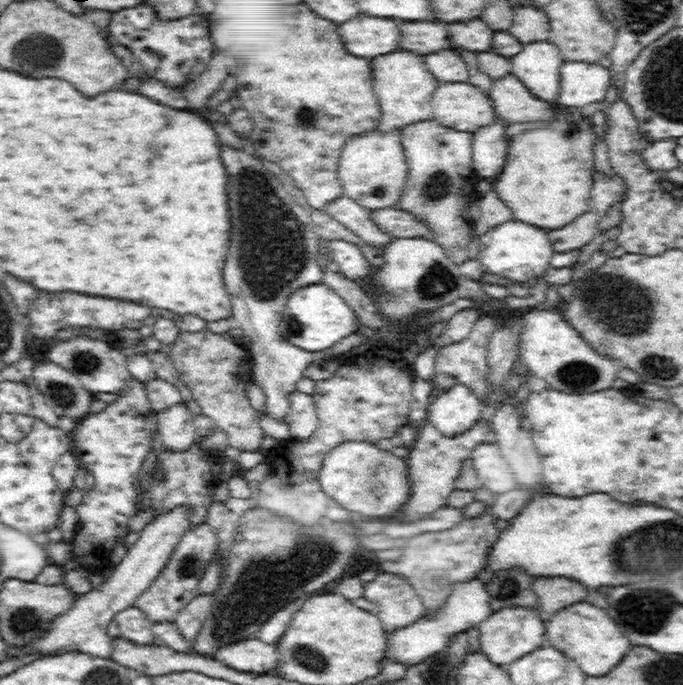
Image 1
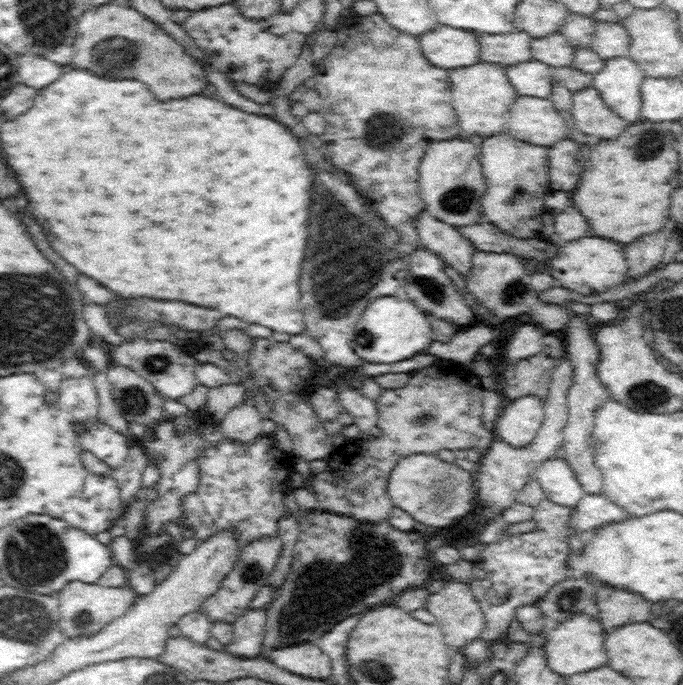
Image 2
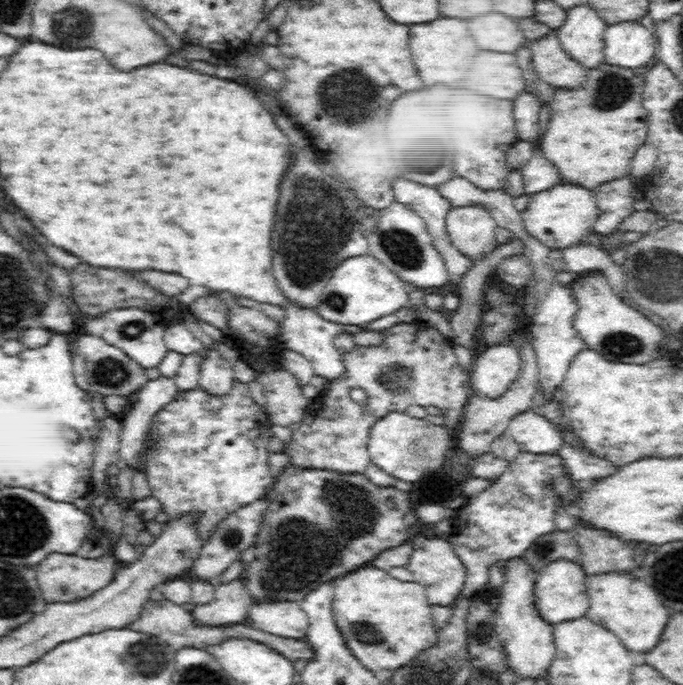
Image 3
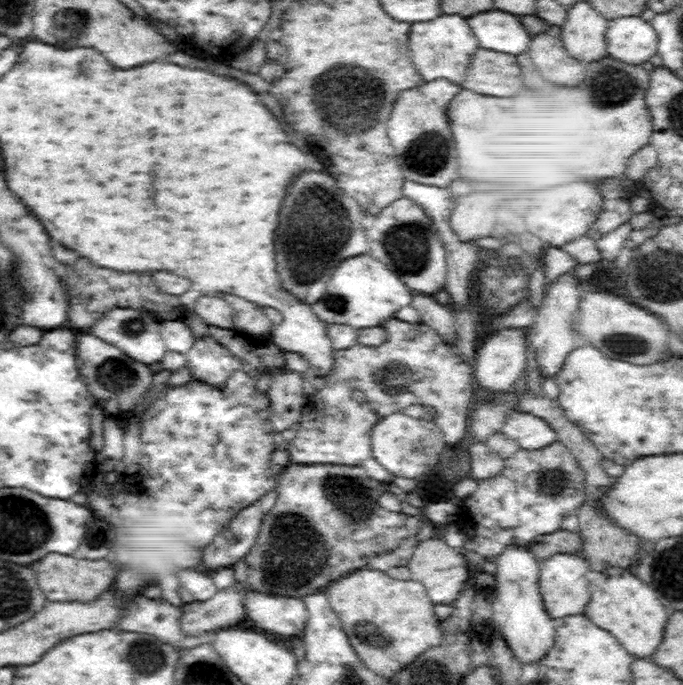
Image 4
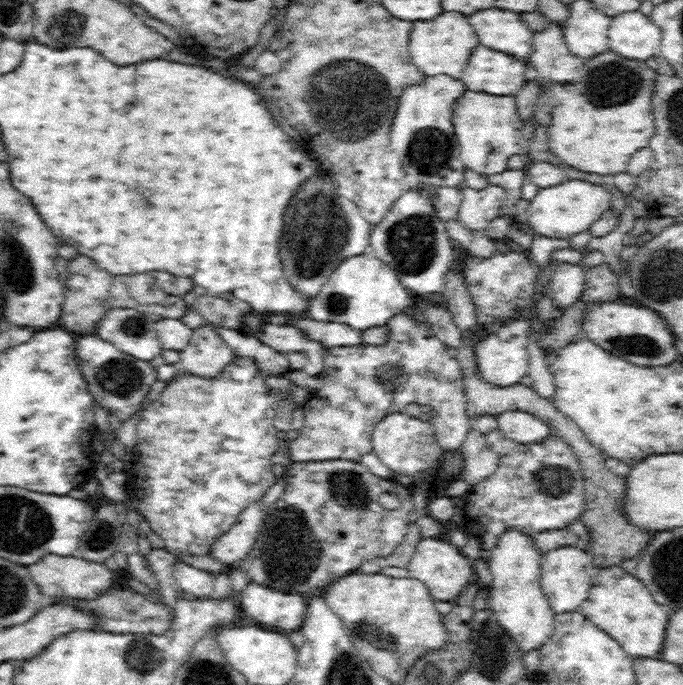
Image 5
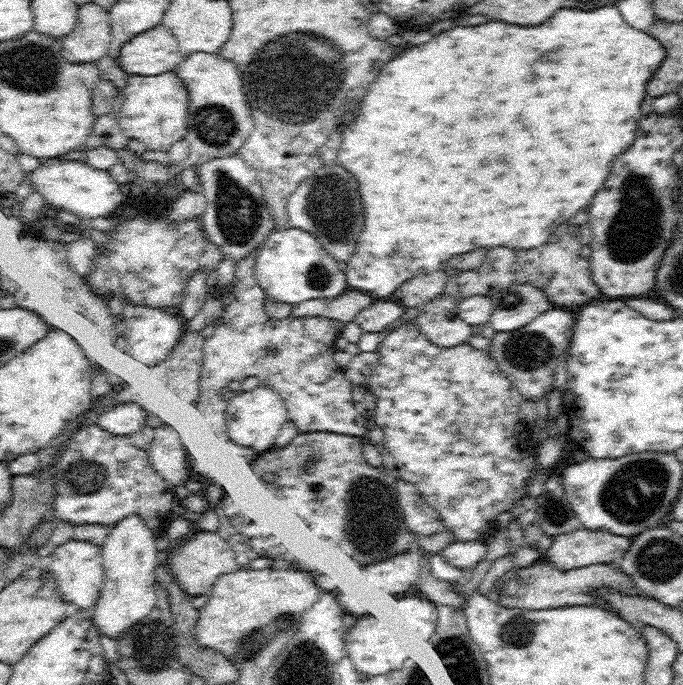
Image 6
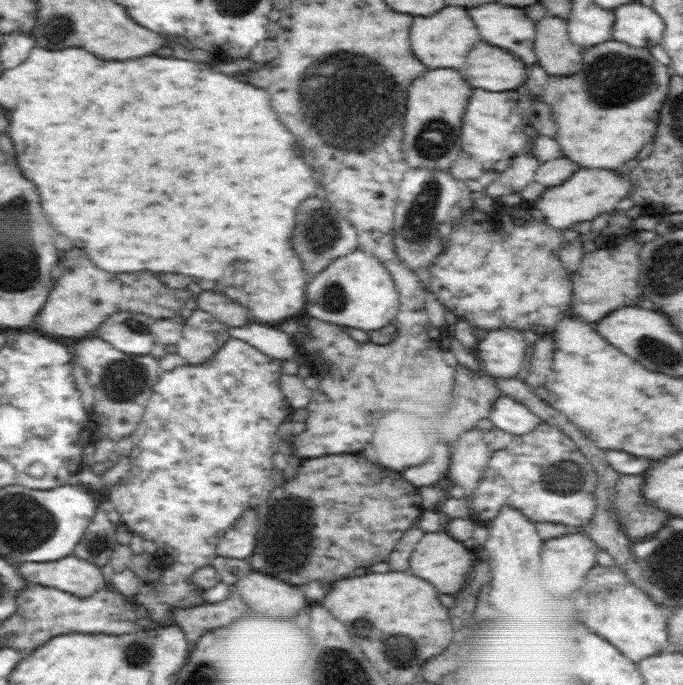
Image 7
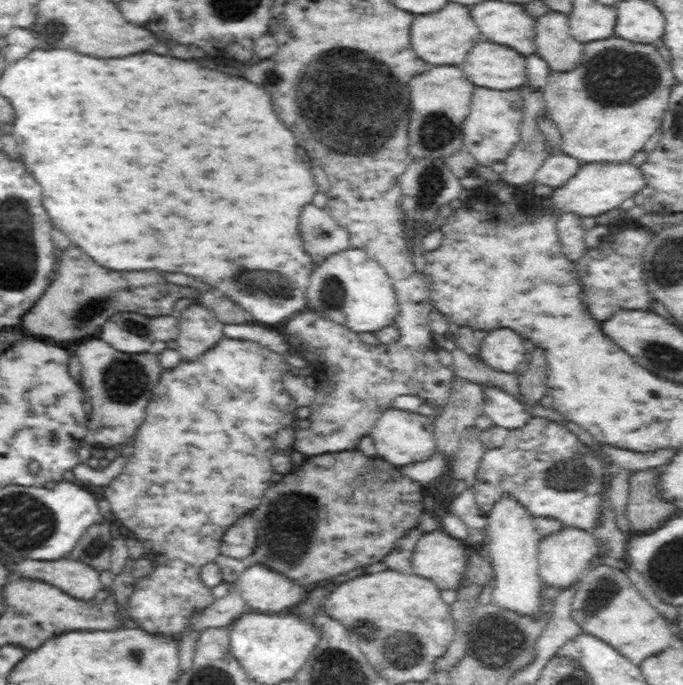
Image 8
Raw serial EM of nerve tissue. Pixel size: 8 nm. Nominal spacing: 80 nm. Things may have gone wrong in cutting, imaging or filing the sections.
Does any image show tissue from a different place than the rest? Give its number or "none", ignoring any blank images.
none

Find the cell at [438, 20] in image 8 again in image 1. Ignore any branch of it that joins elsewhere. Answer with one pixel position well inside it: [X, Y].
[405, 89]

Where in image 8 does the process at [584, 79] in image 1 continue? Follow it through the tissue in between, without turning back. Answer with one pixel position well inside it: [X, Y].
[638, 22]

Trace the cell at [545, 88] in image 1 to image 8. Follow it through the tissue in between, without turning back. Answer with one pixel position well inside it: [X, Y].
[589, 23]

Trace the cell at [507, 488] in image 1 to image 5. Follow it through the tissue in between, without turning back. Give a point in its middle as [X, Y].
[525, 428]

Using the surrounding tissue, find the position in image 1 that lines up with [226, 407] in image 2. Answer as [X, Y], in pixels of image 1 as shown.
[158, 401]

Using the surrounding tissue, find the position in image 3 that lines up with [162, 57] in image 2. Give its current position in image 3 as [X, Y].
[122, 26]

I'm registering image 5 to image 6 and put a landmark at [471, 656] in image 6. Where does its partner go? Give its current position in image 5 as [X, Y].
[188, 680]

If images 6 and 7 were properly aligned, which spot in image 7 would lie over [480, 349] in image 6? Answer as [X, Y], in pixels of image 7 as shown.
[168, 374]

